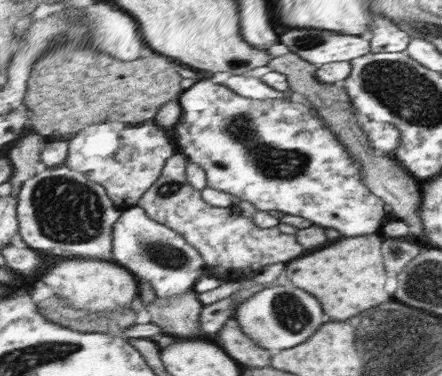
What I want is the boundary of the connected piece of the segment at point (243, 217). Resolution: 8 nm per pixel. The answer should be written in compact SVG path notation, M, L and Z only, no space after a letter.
M176 152L170 157L171 162L167 162L163 178L159 178L155 186L151 185L151 190L146 190L147 194L142 194L143 202L139 202L139 207L150 219L164 223L170 230L182 235L223 281L249 277L269 264L289 262L303 254L295 236L281 234L275 227L258 227L245 211L235 214L230 207L209 206L201 198L200 191L186 181L186 156Z

